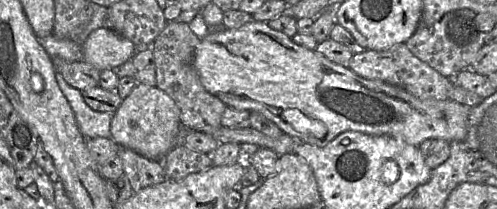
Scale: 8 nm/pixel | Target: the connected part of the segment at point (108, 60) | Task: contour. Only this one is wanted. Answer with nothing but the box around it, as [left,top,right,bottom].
[83,28,135,71]

